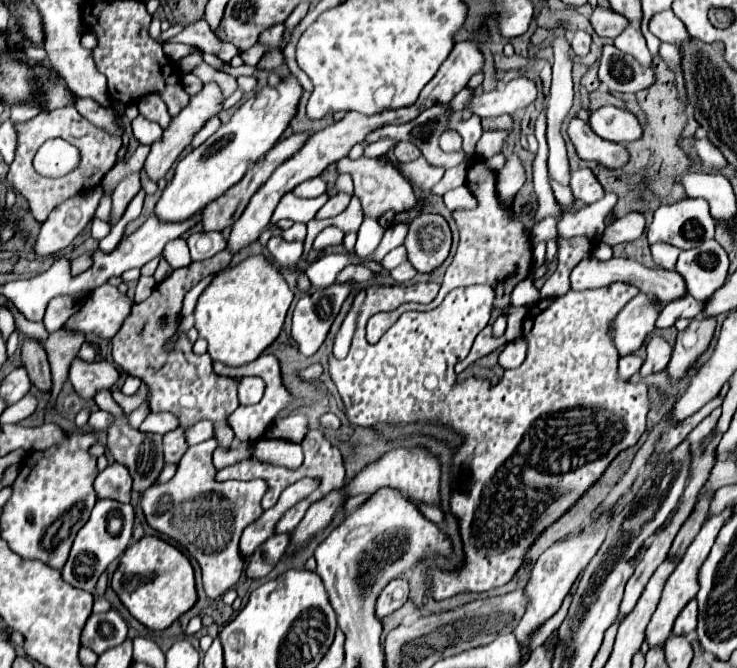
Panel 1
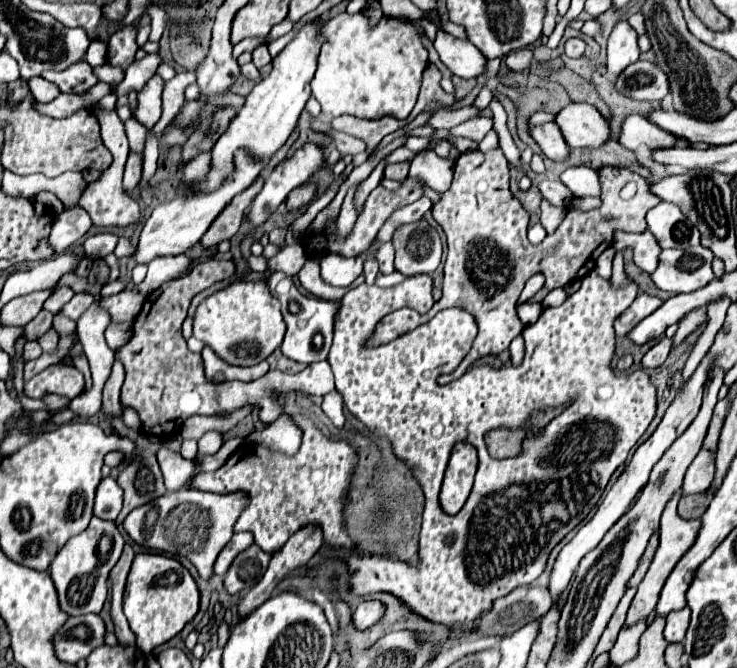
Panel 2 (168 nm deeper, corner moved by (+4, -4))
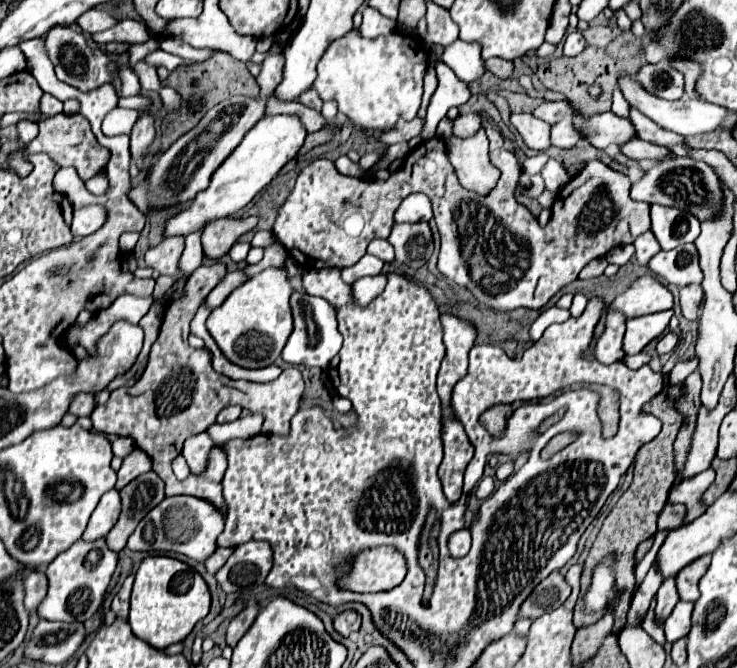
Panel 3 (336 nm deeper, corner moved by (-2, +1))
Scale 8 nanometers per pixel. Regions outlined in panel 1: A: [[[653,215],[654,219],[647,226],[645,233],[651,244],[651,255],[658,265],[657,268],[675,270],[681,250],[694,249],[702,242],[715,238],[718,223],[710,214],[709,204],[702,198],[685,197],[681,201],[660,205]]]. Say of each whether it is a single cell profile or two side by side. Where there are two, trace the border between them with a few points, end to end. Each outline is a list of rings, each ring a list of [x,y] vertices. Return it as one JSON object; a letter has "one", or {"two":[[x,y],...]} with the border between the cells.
{"A":{"two":[[651,244],[659,241],[669,242],[681,249]]}}

